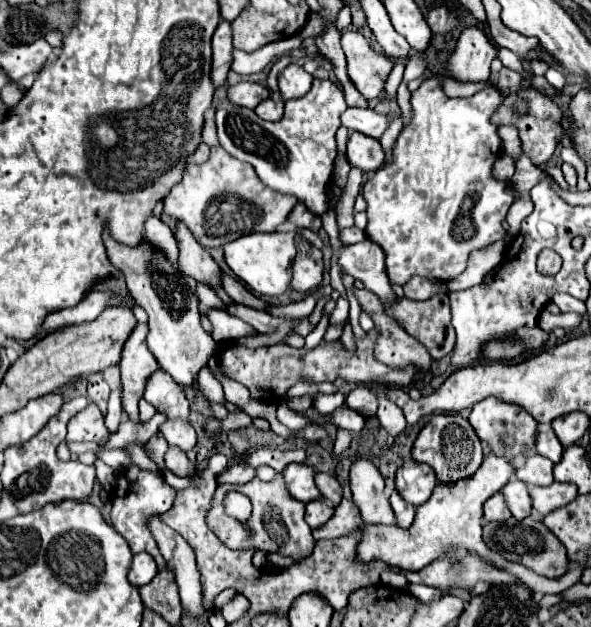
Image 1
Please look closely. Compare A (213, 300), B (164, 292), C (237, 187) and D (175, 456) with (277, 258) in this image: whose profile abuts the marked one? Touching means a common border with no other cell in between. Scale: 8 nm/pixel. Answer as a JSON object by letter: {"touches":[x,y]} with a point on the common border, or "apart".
{"A":"apart","B":"apart","C":{"touches":[250,233]},"D":"apart"}

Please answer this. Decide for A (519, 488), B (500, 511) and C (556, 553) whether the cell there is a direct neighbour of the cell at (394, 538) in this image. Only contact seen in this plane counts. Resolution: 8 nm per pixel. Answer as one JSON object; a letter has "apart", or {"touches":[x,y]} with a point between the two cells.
{"A":{"touches":[507,482]},"B":{"touches":[485,501]},"C":{"touches":[483,538]}}

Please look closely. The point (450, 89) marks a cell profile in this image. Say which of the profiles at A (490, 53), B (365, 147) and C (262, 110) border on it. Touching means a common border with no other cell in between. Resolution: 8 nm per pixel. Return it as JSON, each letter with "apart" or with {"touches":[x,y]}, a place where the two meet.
{"A":{"touches":[464,82]},"B":"apart","C":"apart"}

